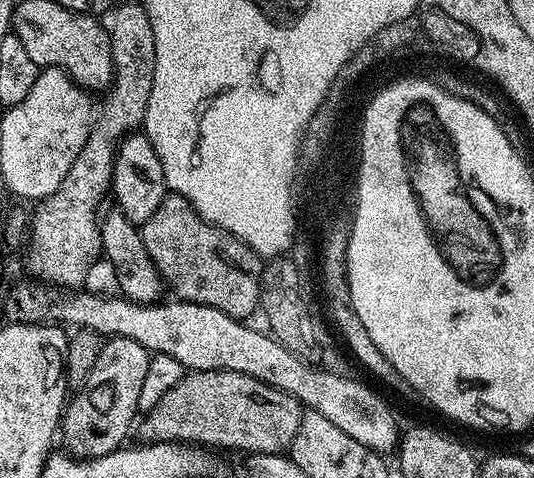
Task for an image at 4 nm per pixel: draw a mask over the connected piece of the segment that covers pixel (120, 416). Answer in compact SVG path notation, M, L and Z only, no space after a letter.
M115 336L103 343L92 374L69 397L62 413L60 444L69 455L79 460L94 460L123 447L122 439L132 432L140 412L140 389L151 355L140 342L132 342L132 338Z

